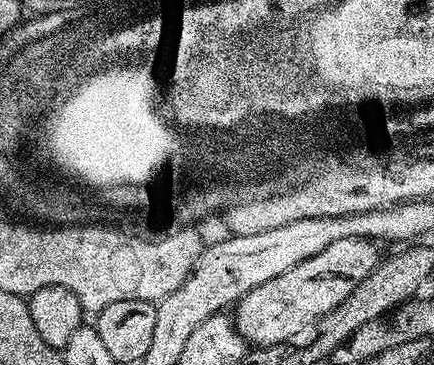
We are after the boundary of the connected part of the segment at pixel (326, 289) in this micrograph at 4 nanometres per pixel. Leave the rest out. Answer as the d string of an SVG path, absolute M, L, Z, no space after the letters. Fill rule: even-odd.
M344 239L333 241L323 249L323 253L315 253L315 257L307 257L307 261L299 261L287 269L287 273L279 273L279 277L271 277L271 281L263 281L251 293L247 293L235 305L235 322L237 332L246 344L254 348L270 347L276 343L290 343L299 333L313 327L319 317L331 313L381 262L382 252L377 252L378 244L371 239Z

